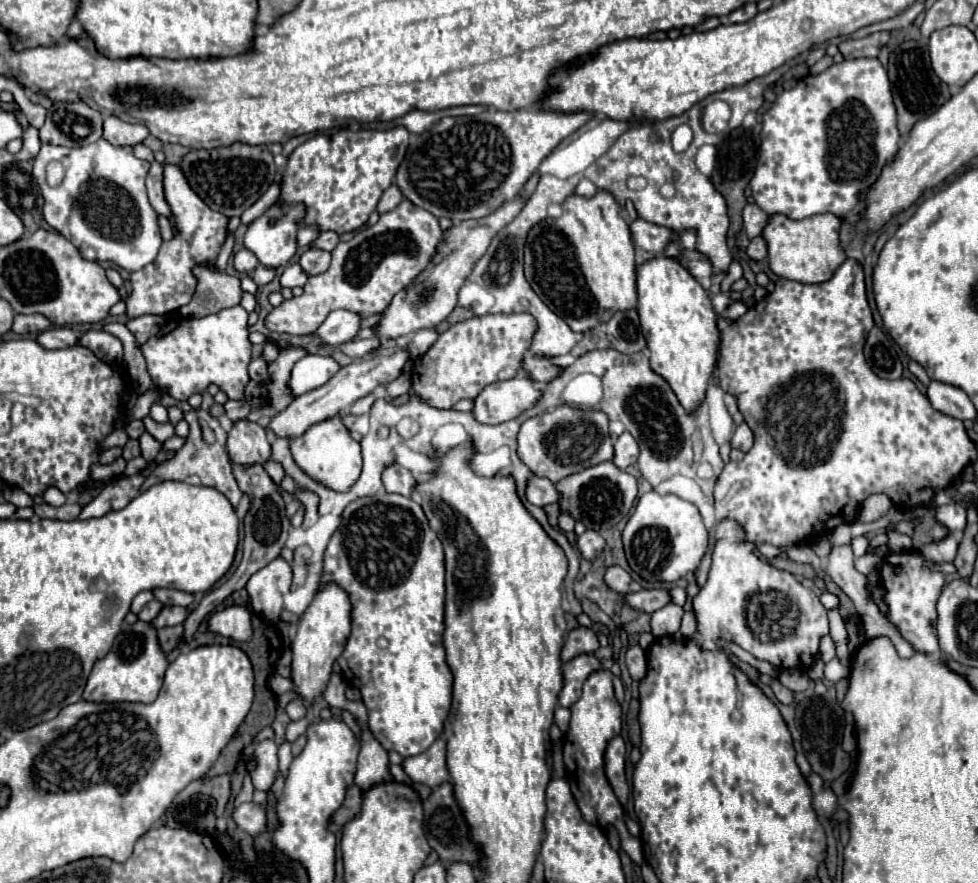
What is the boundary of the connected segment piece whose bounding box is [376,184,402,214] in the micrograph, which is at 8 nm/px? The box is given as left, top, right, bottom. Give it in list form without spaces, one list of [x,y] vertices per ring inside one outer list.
[[[392,184],[392,186],[382,194],[382,198],[380,198],[376,210],[378,210],[378,214],[382,214],[382,212],[390,212],[390,210],[394,210],[400,202],[402,202],[402,194],[400,194],[398,186]]]

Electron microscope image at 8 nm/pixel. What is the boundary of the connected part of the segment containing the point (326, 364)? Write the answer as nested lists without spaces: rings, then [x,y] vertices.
[[[308,354],[294,364],[288,388],[292,390],[292,394],[304,394],[326,384],[338,370],[340,366],[332,356]]]

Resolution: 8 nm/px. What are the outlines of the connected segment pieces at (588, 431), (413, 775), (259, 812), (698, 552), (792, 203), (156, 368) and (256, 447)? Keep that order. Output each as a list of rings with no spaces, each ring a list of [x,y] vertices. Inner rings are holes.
[[[568,404],[556,406],[540,416],[528,418],[518,432],[518,458],[540,478],[558,482],[574,472],[614,458],[608,434],[608,416],[602,410],[582,410]]]
[[[438,738],[426,752],[404,758],[402,768],[414,784],[424,784],[424,786],[434,788],[434,786],[446,782],[446,778],[448,778],[446,740]]]
[[[254,802],[240,804],[238,808],[234,808],[232,820],[236,822],[236,826],[240,830],[248,832],[250,836],[258,836],[266,828],[266,812],[264,812],[264,806],[256,806]]]
[[[646,492],[638,504],[634,514],[630,516],[624,532],[622,532],[622,542],[624,542],[624,552],[630,568],[642,576],[648,582],[676,582],[684,578],[688,572],[694,572],[708,548],[708,532],[702,524],[700,512],[692,502],[686,502],[674,494],[658,494],[658,492]]]
[[[858,58],[832,64],[822,74],[802,78],[792,90],[782,92],[764,114],[760,140],[760,158],[750,188],[754,202],[766,214],[784,214],[792,220],[802,220],[832,212],[844,218],[862,202],[862,192],[876,182],[880,170],[898,152],[902,142],[886,70],[878,58]]]
[[[232,306],[204,318],[170,320],[162,326],[162,330],[156,336],[152,336],[148,342],[142,344],[142,352],[146,358],[148,374],[154,380],[154,386],[158,386],[164,392],[170,390],[170,396],[178,400],[188,400],[196,392],[202,394],[208,388],[208,384],[216,384],[230,400],[242,400],[244,388],[250,382],[248,364],[250,364],[252,344],[248,340],[248,312],[242,306]]]
[[[238,420],[228,432],[228,444],[226,444],[228,456],[238,466],[250,466],[250,464],[266,464],[272,458],[272,448],[268,442],[266,430],[248,420]]]

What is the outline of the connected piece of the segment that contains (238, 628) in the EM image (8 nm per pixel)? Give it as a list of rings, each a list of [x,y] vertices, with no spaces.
[[[234,604],[210,614],[208,630],[236,642],[246,642],[252,638],[252,616],[244,606]]]

